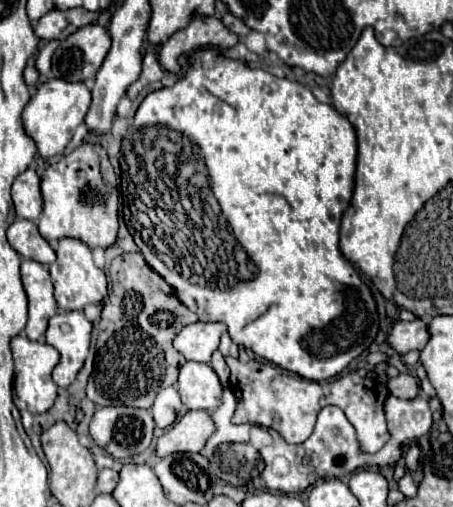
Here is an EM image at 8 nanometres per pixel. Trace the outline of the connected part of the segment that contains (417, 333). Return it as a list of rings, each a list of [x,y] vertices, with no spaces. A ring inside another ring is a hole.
[[[419,317],[415,321],[395,321],[387,331],[387,343],[399,355],[405,355],[413,349],[421,351],[427,345],[427,339],[429,339],[427,321]]]

